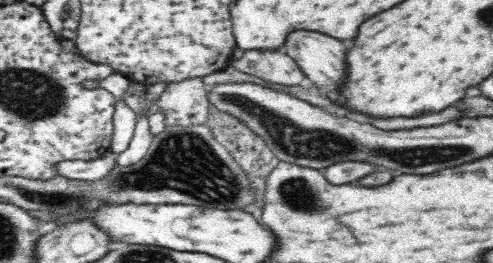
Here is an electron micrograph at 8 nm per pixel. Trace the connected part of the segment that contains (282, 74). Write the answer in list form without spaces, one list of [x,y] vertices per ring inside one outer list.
[[[248,49],[242,57],[242,61],[234,63],[236,71],[254,75],[268,85],[282,85],[282,87],[294,87],[304,83],[300,67],[284,55],[284,51],[276,49]]]

